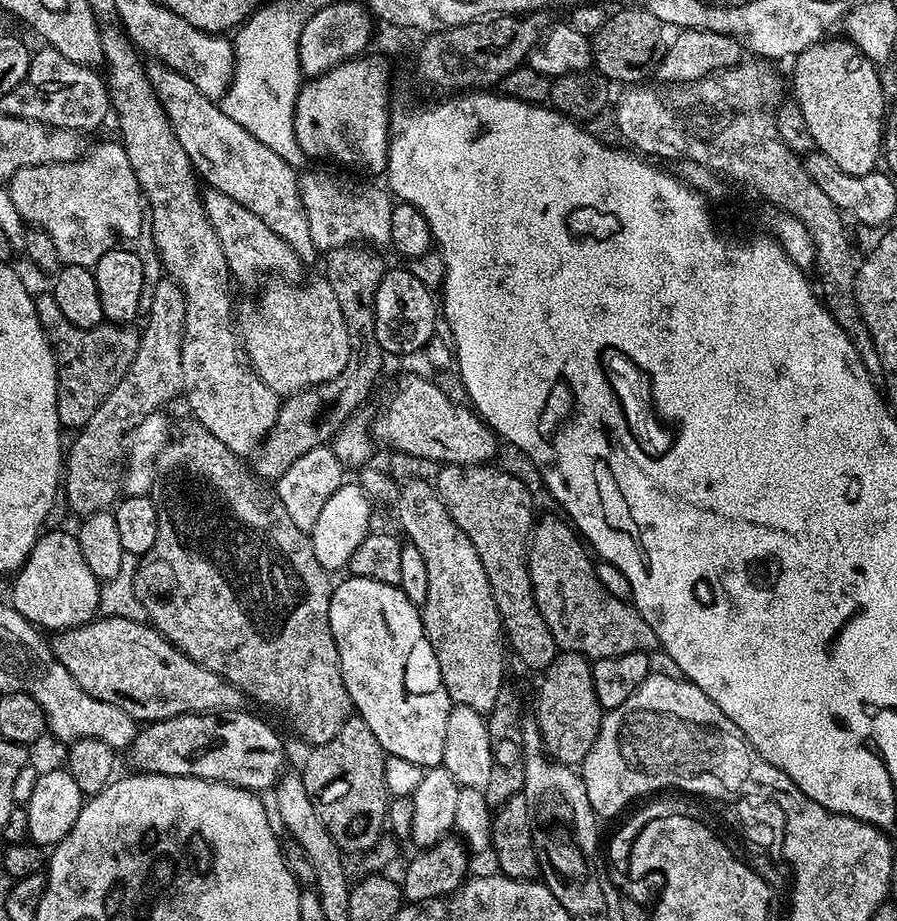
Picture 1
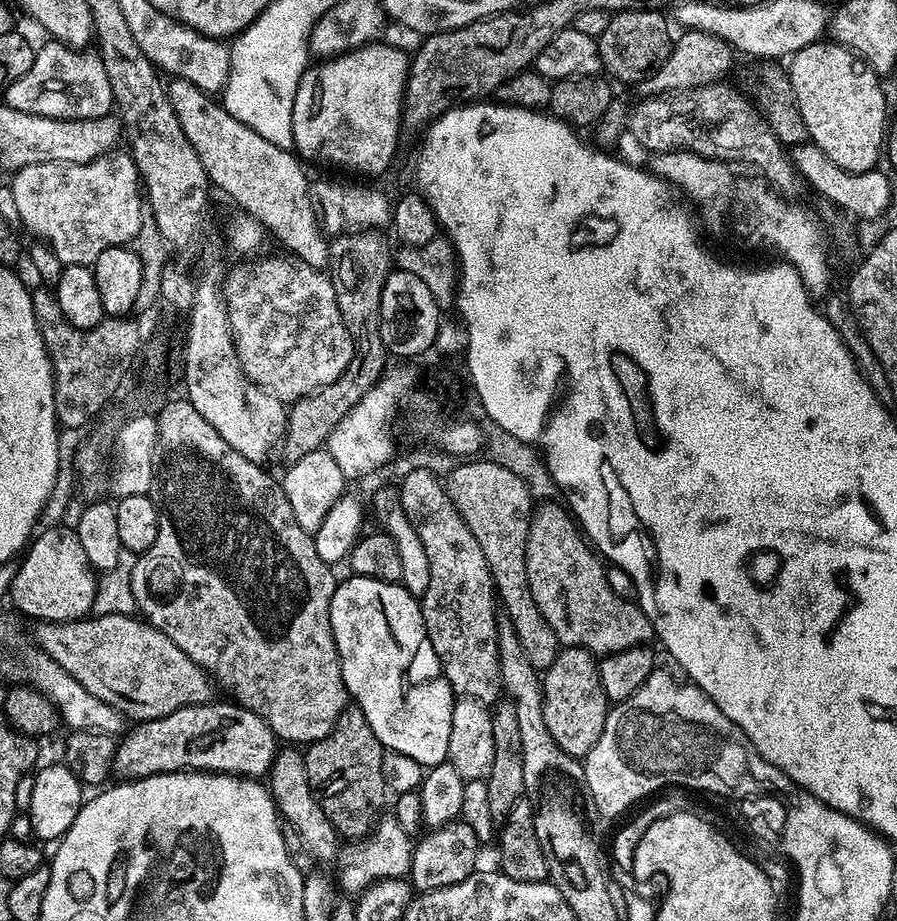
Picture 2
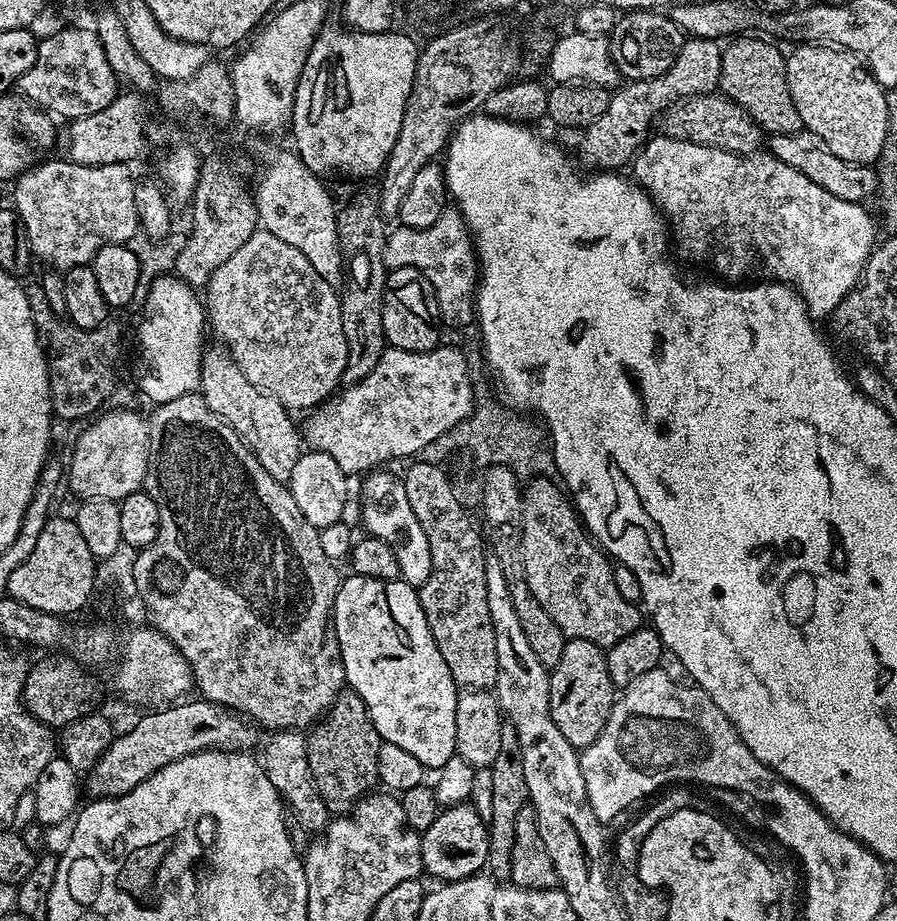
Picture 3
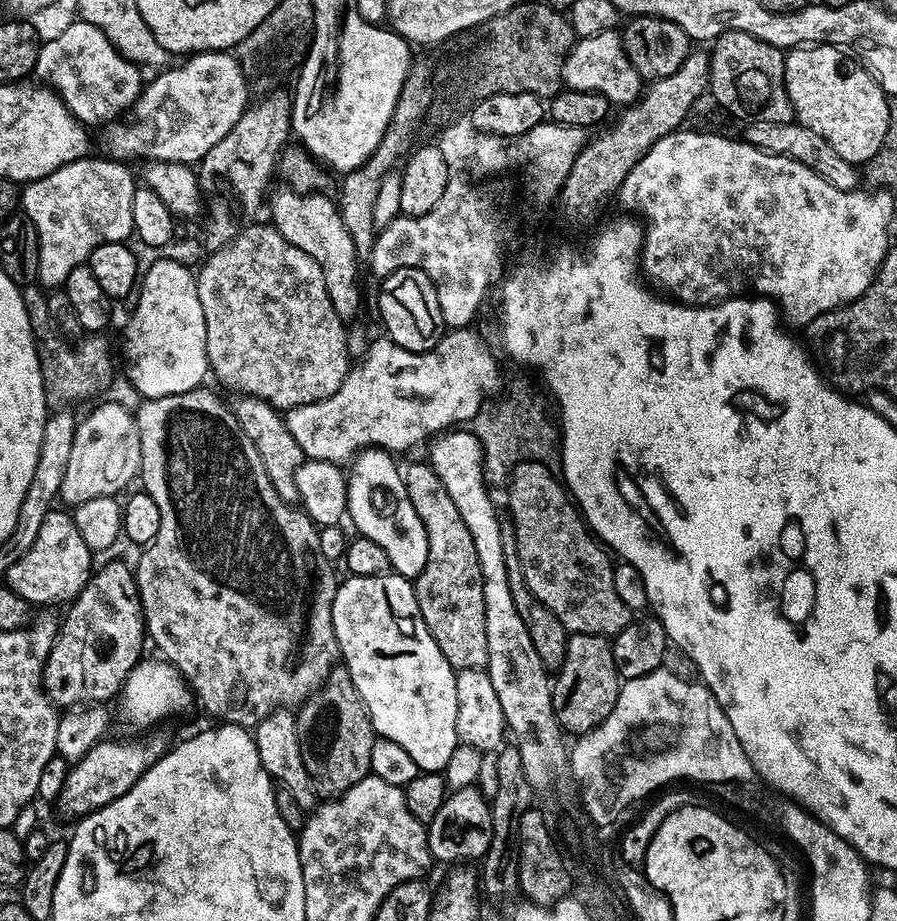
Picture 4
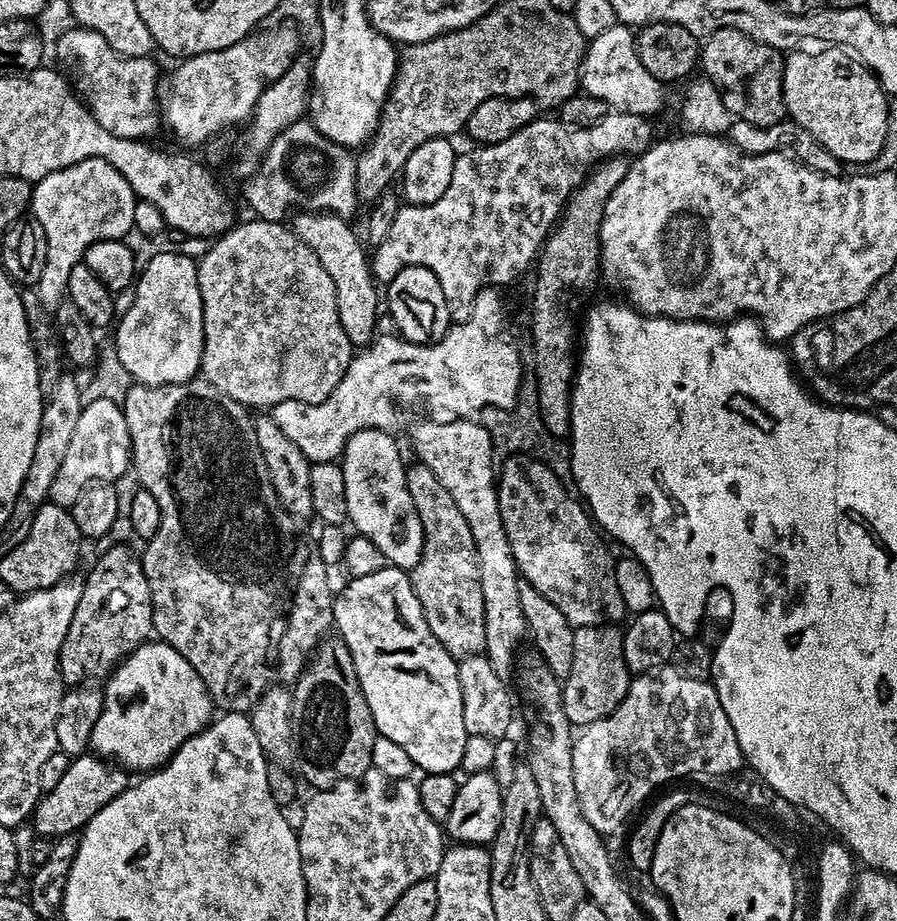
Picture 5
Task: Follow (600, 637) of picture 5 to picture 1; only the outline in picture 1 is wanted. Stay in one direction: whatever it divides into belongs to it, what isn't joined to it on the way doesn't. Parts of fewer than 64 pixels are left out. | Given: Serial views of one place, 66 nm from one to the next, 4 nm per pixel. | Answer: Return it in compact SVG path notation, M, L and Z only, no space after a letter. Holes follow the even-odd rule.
M560 650L539 680L534 719L544 739L545 753L560 764L583 765L586 754L590 754L598 738L605 713L594 692L592 664L582 654Z

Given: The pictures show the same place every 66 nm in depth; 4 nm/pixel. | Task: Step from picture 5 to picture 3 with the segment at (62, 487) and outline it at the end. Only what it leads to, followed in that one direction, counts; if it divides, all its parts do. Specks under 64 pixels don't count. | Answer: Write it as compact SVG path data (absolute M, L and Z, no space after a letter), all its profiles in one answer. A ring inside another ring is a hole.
M136 410L108 411L97 415L89 428L81 430L72 448L72 465L69 463L66 468L66 484L80 500L106 498L119 502L141 491L148 479L147 419L140 417Z

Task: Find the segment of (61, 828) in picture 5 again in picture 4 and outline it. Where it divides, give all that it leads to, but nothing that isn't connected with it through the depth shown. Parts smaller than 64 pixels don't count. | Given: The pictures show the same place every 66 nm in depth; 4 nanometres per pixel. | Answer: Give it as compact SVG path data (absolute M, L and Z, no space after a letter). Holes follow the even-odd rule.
M160 730L153 731L149 740L112 740L105 738L86 754L86 758L75 761L69 767L68 777L60 791L60 797L54 802L55 807L60 807L64 816L76 816L83 818L92 812L102 810L110 802L122 798L158 762L170 747L170 741L160 733Z

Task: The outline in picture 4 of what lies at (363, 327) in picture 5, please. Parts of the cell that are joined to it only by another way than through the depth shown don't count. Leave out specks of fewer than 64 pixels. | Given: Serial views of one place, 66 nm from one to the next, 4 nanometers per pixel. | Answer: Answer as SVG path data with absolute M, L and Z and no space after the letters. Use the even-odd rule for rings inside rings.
M280 186L274 192L270 196L272 227L280 231L286 242L294 242L298 250L306 250L306 254L310 254L310 258L322 266L322 278L326 278L326 294L330 294L330 302L334 302L338 318L345 322L355 321L360 312L360 268L356 265L358 253L354 238L350 238L350 230L346 230L346 222L342 222L337 201L333 197L331 200L324 196L328 194L305 194L287 186Z

